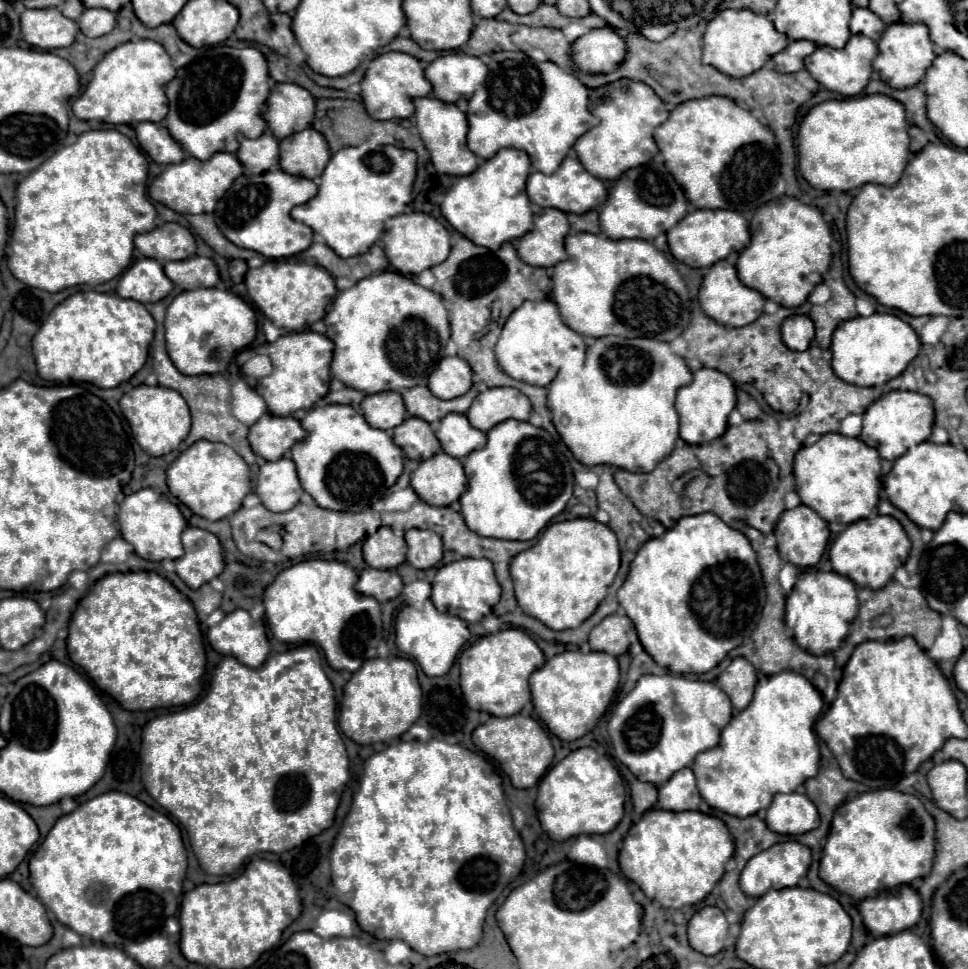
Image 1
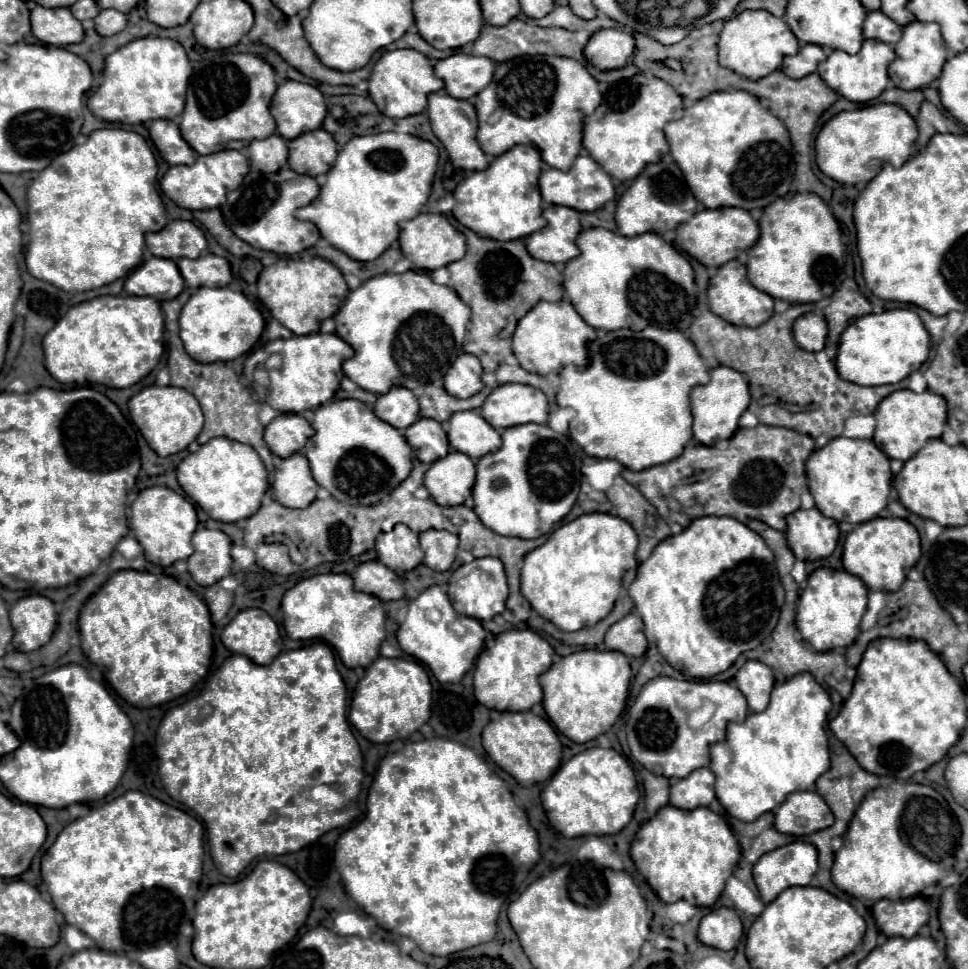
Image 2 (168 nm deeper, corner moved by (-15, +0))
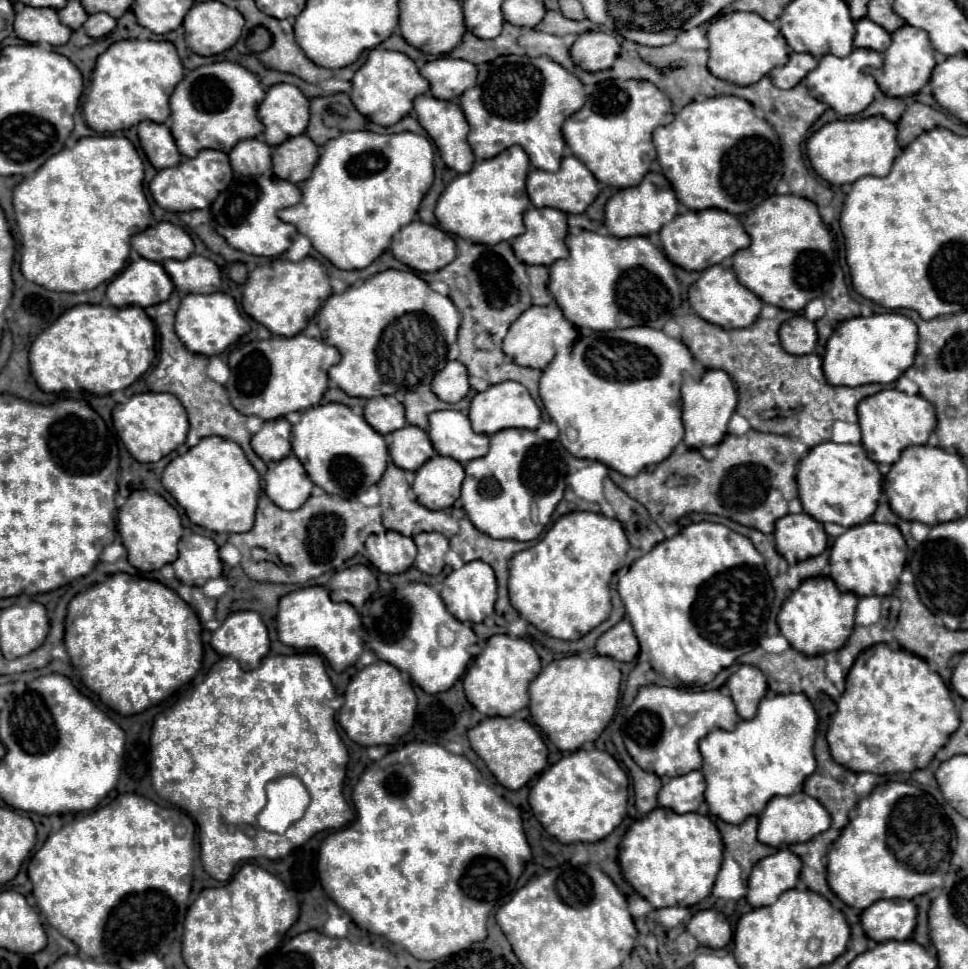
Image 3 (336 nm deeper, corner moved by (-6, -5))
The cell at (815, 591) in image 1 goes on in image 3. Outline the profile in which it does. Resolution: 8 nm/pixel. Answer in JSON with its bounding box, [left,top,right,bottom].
[778,577,858,655]

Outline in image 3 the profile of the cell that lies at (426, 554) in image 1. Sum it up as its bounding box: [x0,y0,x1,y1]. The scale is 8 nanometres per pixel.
[412,533,450,575]

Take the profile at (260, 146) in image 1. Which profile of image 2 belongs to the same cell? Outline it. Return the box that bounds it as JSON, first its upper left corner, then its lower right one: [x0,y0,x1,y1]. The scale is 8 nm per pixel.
[247,134,287,172]

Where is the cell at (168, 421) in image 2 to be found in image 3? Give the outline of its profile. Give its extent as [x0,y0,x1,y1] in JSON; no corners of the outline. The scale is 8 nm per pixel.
[112,393,188,463]

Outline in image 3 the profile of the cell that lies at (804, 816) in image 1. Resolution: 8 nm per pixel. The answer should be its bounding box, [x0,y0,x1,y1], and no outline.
[758,793,830,847]

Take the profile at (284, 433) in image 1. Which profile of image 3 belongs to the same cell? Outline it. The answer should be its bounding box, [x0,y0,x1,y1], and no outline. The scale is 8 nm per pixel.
[252,417,292,463]

